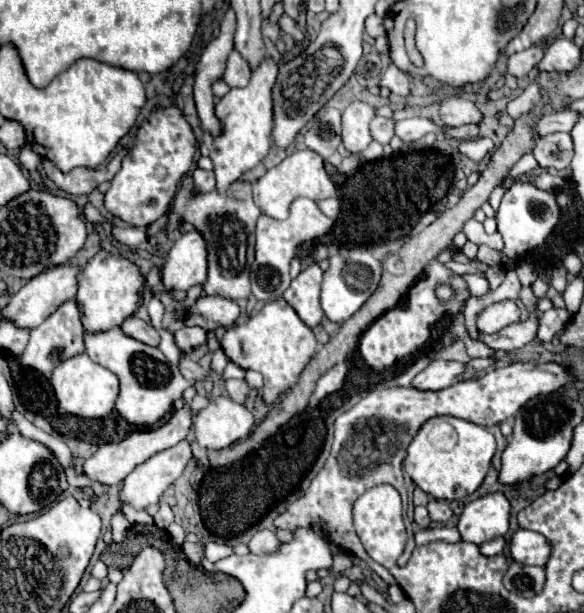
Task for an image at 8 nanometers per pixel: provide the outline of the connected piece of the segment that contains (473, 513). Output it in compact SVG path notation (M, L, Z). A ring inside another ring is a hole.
M493 492L469 502L459 518L459 532L465 542L483 544L505 536L509 530L511 502L503 492Z

